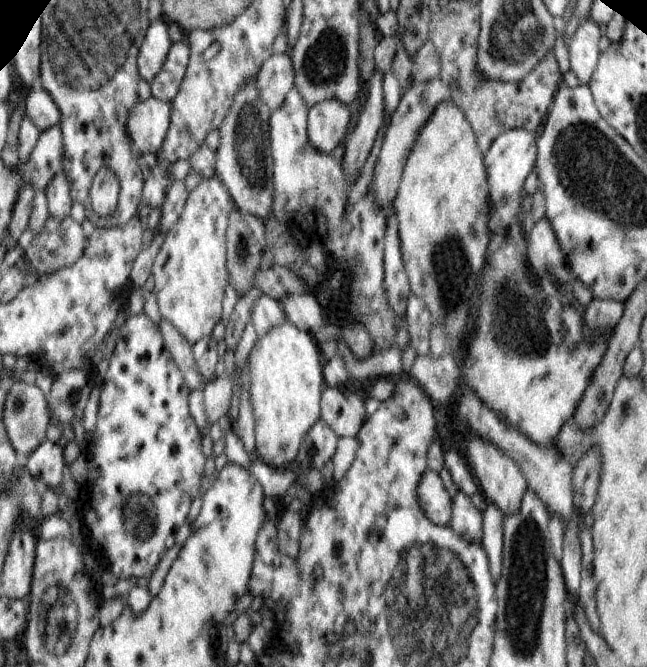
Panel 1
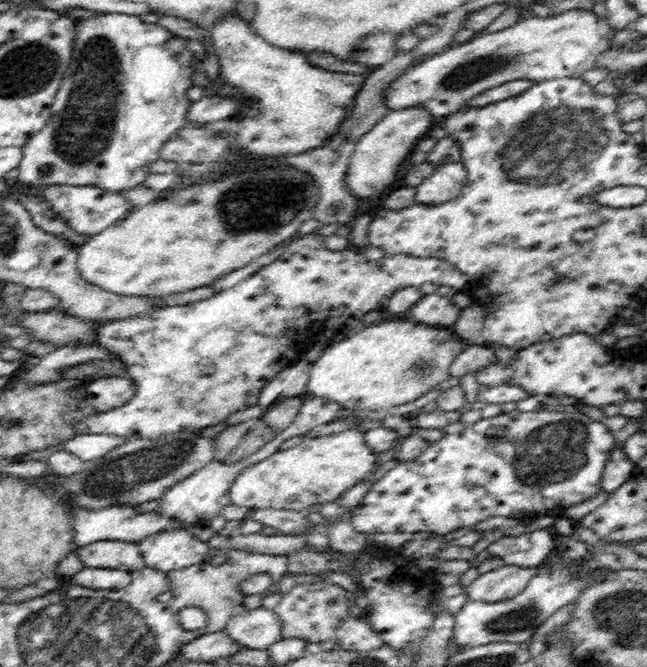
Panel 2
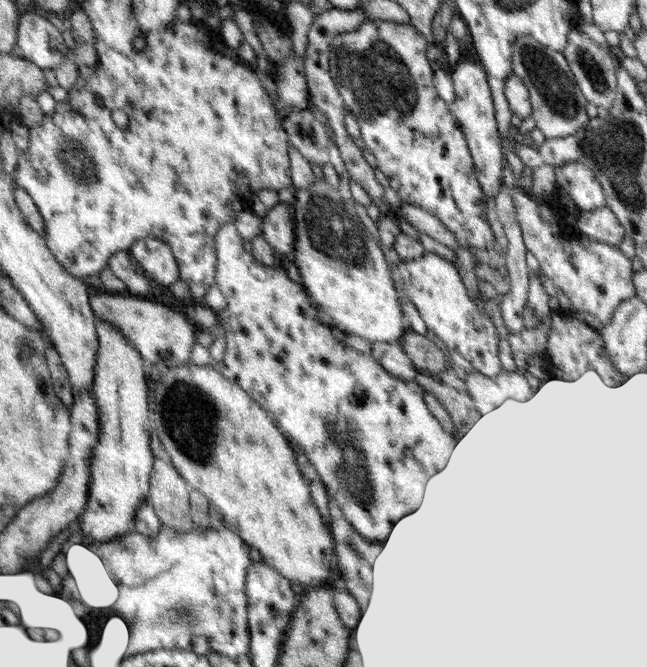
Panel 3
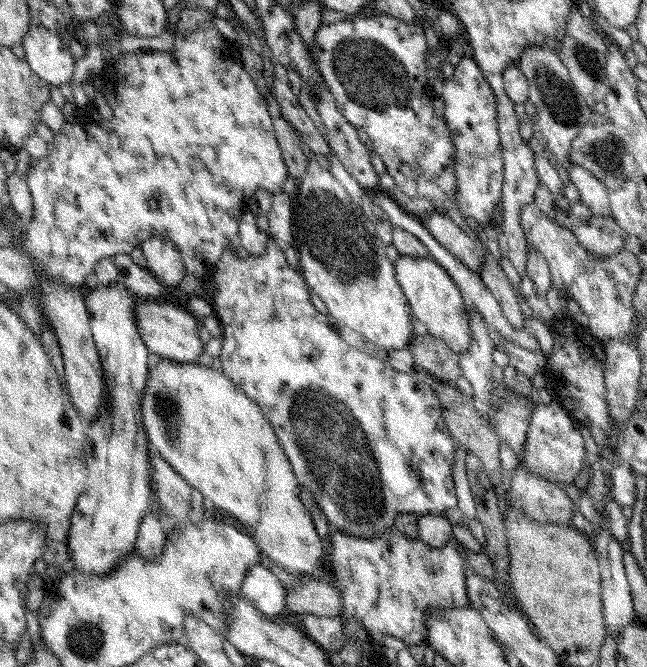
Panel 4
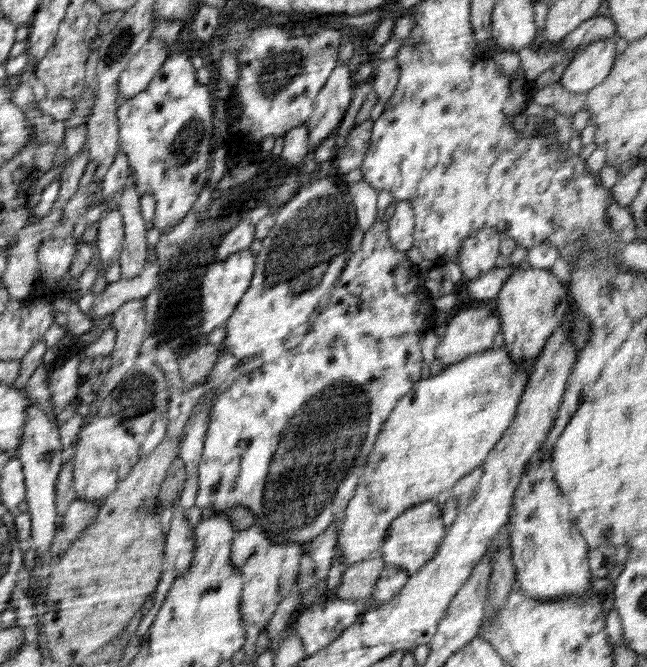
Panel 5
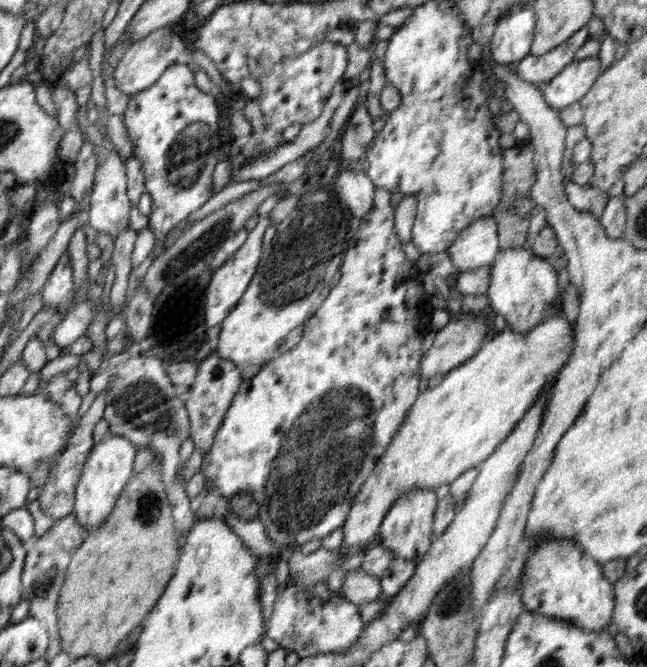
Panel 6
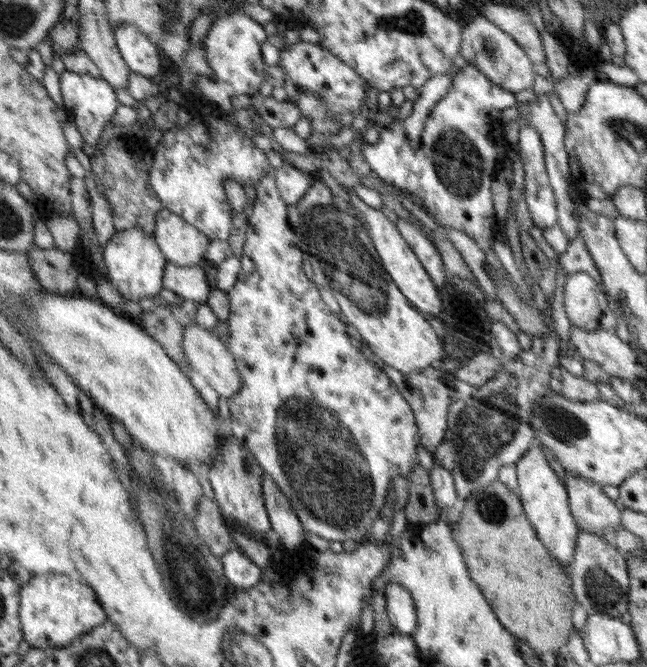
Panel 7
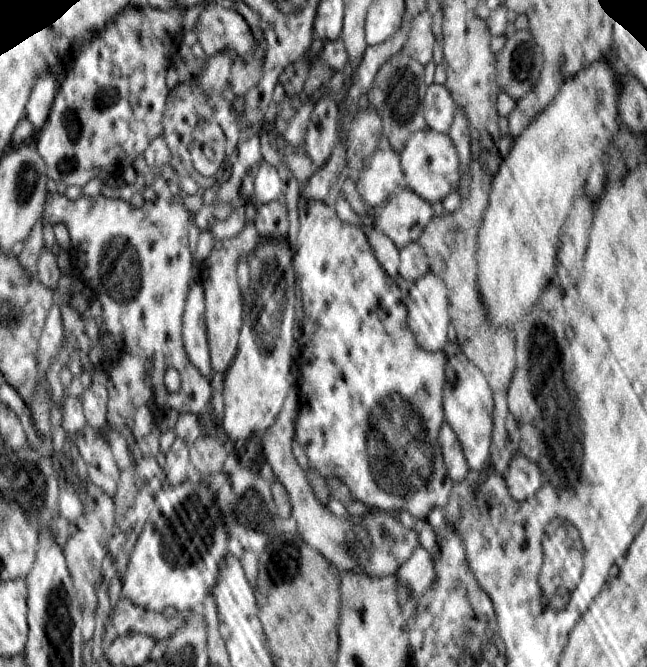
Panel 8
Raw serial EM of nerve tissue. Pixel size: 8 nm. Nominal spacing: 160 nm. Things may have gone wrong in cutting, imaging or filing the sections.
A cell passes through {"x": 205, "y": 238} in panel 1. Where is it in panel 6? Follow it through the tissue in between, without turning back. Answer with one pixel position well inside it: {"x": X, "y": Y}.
{"x": 229, "y": 283}

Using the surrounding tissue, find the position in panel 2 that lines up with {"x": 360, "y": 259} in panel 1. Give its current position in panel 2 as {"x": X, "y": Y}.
{"x": 240, "y": 321}

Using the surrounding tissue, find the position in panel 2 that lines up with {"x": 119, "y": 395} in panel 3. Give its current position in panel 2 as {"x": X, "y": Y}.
{"x": 318, "y": 121}

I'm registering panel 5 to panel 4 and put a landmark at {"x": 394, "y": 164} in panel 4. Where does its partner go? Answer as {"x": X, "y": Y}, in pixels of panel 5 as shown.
{"x": 252, "y": 164}

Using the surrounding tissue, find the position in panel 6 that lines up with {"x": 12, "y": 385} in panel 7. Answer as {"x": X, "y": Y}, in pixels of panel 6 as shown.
{"x": 634, "y": 385}

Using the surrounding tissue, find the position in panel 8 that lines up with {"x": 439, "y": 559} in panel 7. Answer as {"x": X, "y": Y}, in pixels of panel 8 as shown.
{"x": 348, "y": 586}

